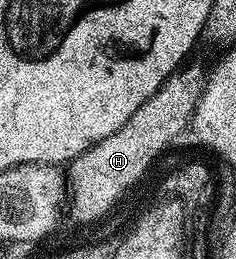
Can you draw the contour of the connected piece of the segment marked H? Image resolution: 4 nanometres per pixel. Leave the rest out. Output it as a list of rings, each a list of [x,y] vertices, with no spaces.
[[[182,72],[171,74],[170,79],[157,90],[112,136],[104,136],[92,148],[85,150],[68,166],[68,218],[83,228],[102,214],[112,200],[120,200],[150,170],[150,165],[169,148],[178,134],[172,129],[176,122],[193,123],[194,109],[198,106],[199,83],[189,82]]]

